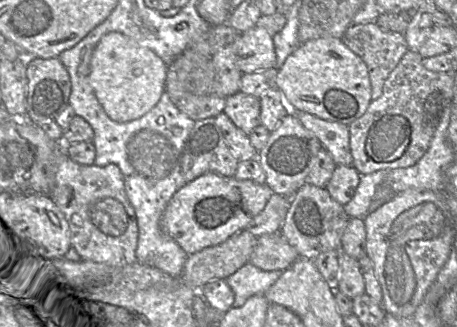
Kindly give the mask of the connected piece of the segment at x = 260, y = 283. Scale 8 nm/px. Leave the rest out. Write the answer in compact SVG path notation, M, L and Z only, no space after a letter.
M250 262L243 265L236 272L226 278L227 284L234 293L233 308L238 308L251 297L257 294L264 294L283 271L264 271Z

